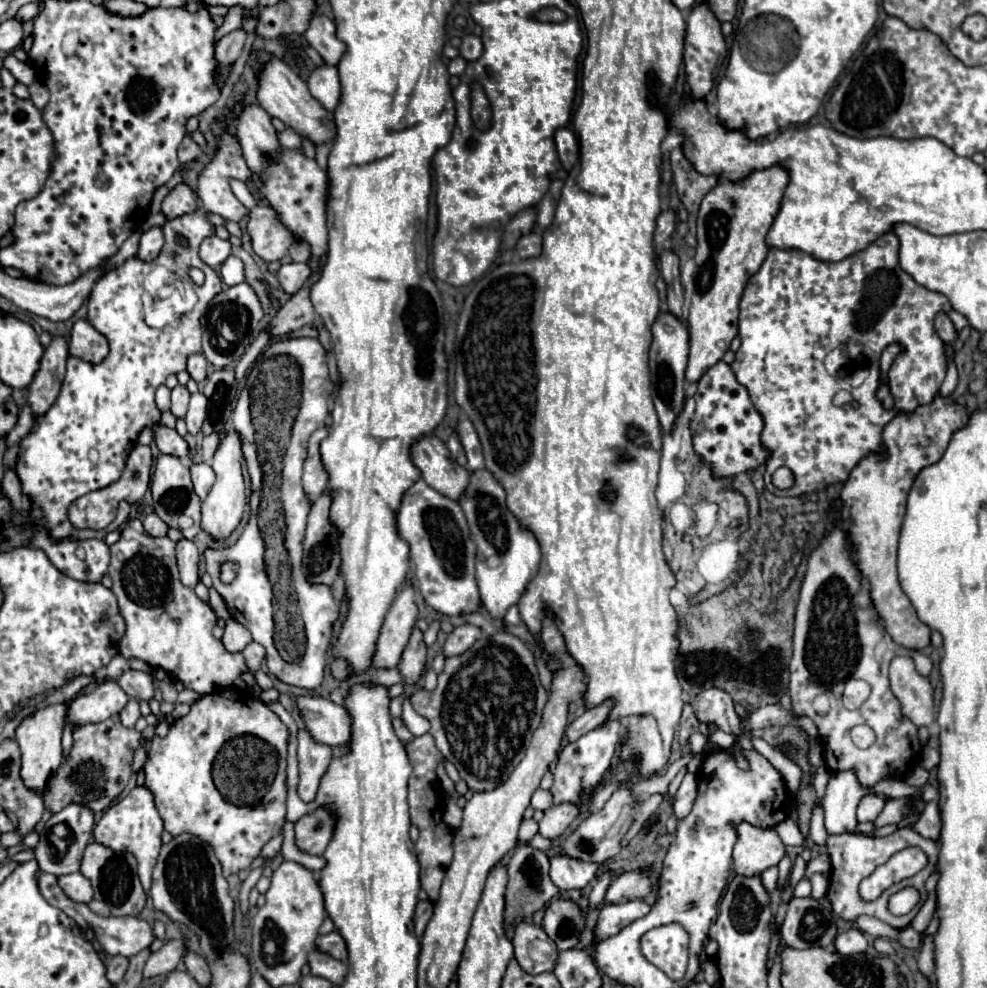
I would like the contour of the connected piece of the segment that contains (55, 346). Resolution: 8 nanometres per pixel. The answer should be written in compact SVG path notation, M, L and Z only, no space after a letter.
M62 336L52 338L50 346L44 350L40 370L36 372L32 384L28 386L28 406L34 418L46 414L50 406L56 402L64 370L68 360L68 340Z

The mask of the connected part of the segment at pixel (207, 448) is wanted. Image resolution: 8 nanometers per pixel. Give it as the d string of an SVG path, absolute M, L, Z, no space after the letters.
M212 432L212 434L204 436L204 442L202 442L202 460L204 462L210 462L212 460L214 452L216 452L216 448L220 444L220 438L222 438L220 432Z

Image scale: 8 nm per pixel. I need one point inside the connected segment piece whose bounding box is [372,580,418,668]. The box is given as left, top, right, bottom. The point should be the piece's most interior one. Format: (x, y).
(401, 618)

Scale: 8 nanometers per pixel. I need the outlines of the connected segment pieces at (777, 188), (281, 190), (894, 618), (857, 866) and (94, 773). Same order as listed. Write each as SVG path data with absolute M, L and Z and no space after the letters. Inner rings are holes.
M770 166L764 170L752 170L748 176L736 182L720 182L708 196L704 196L698 212L698 248L696 248L696 288L690 298L688 324L690 324L690 356L686 368L686 380L696 382L700 376L714 366L724 352L730 348L732 338L738 334L738 302L752 274L758 272L760 264L768 254L766 234L780 210L784 190L788 186L788 172L784 166Z
M284 150L278 162L272 162L268 166L268 172L262 180L262 194L266 200L270 200L270 206L278 212L284 226L292 230L296 238L302 238L312 248L310 268L318 268L318 258L326 254L328 250L328 228L326 228L326 194L328 194L328 176L316 160L306 158L302 152Z
M940 394L930 404L918 406L914 412L898 412L882 432L884 452L868 454L850 472L844 484L842 498L842 528L854 544L854 562L864 578L870 580L870 596L880 612L886 632L892 640L908 650L922 650L930 644L930 628L918 620L908 596L904 596L896 574L896 550L900 524L904 520L906 498L914 476L928 464L934 464L944 454L952 434L966 424L966 408L952 398Z
M900 828L900 830L896 830L894 834L884 836L884 838L866 836L866 834L860 834L860 832L842 834L842 836L828 836L826 848L828 848L830 860L832 860L830 888L828 888L828 902L830 902L832 910L836 912L836 916L840 916L842 920L854 922L858 916L866 914L866 916L874 916L874 918L878 918L878 920L890 924L890 926L896 928L896 930L904 930L906 926L910 926L910 922L914 920L914 916L916 916L918 910L922 908L924 900L928 898L928 892L926 892L926 880L928 880L928 876L932 874L934 864L936 864L936 848L938 848L938 842L936 842L936 840L924 838L924 836L920 836L918 832L914 832L912 828ZM910 846L918 846L918 848L922 848L922 850L926 852L926 856L928 856L926 868L922 868L916 876L906 878L906 880L902 880L902 882L890 886L878 900L874 900L874 902L862 902L860 896L858 896L858 884L860 884L866 876L870 876L880 864L886 864L886 860L890 860L890 856L894 856L896 852L900 852L900 850L904 850L904 848L910 848ZM906 886L914 886L914 888L920 892L922 900L912 908L912 912L908 912L908 914L904 914L904 916L894 916L894 914L890 914L890 910L888 910L888 898L890 898L894 892L906 888Z
M112 716L100 724L86 724L84 728L76 728L74 748L58 768L56 776L52 776L52 780L48 782L44 804L52 812L60 812L60 808L72 802L84 804L94 812L106 810L128 784L128 778L132 774L132 756L140 742L142 742L140 732L124 728L118 716Z

